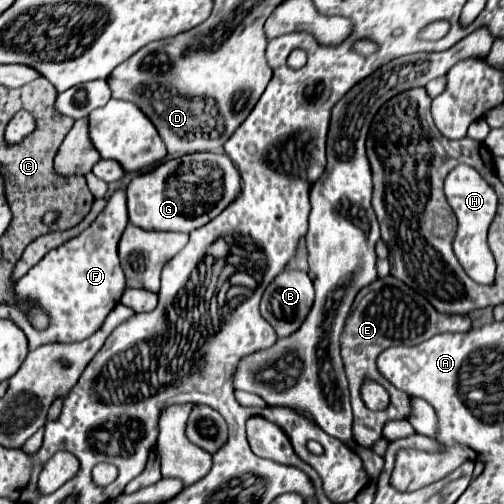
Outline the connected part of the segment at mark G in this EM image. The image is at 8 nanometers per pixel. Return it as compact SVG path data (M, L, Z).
M197 152L159 164L155 170L139 174L127 186L127 206L131 224L143 230L193 232L219 216L239 194L239 170L225 154Z

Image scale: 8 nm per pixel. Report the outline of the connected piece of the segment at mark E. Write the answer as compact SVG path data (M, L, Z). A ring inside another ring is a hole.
M385 276L385 278L377 278L375 282L371 282L369 286L365 286L357 298L355 304L351 308L351 314L347 318L347 326L345 332L341 336L341 356L345 362L345 372L349 378L349 390L351 390L351 406L353 406L353 438L359 446L363 448L373 448L373 444L381 438L381 430L385 426L385 422L389 420L403 420L409 414L409 396L401 390L397 390L387 378L383 378L377 370L377 356L387 350L389 346L415 346L421 344L429 338L433 338L435 334L441 332L467 332L471 328L471 320L467 314L459 314L459 316L445 316L441 312L437 312L429 300L425 300L425 296L421 296L419 292L415 292L413 288L409 288L407 284L403 284L401 280L393 278L393 276ZM365 378L373 378L375 382L379 382L381 386L385 386L385 390L391 394L391 404L387 406L387 410L381 412L371 412L363 406L361 402L361 382Z

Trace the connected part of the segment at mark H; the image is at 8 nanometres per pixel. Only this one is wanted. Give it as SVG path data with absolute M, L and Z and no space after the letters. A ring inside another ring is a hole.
M457 166L445 178L445 196L457 216L457 234L453 238L453 252L460 264L474 281L491 284L495 277L496 263L487 243L487 228L497 214L497 194L487 180L471 166Z

